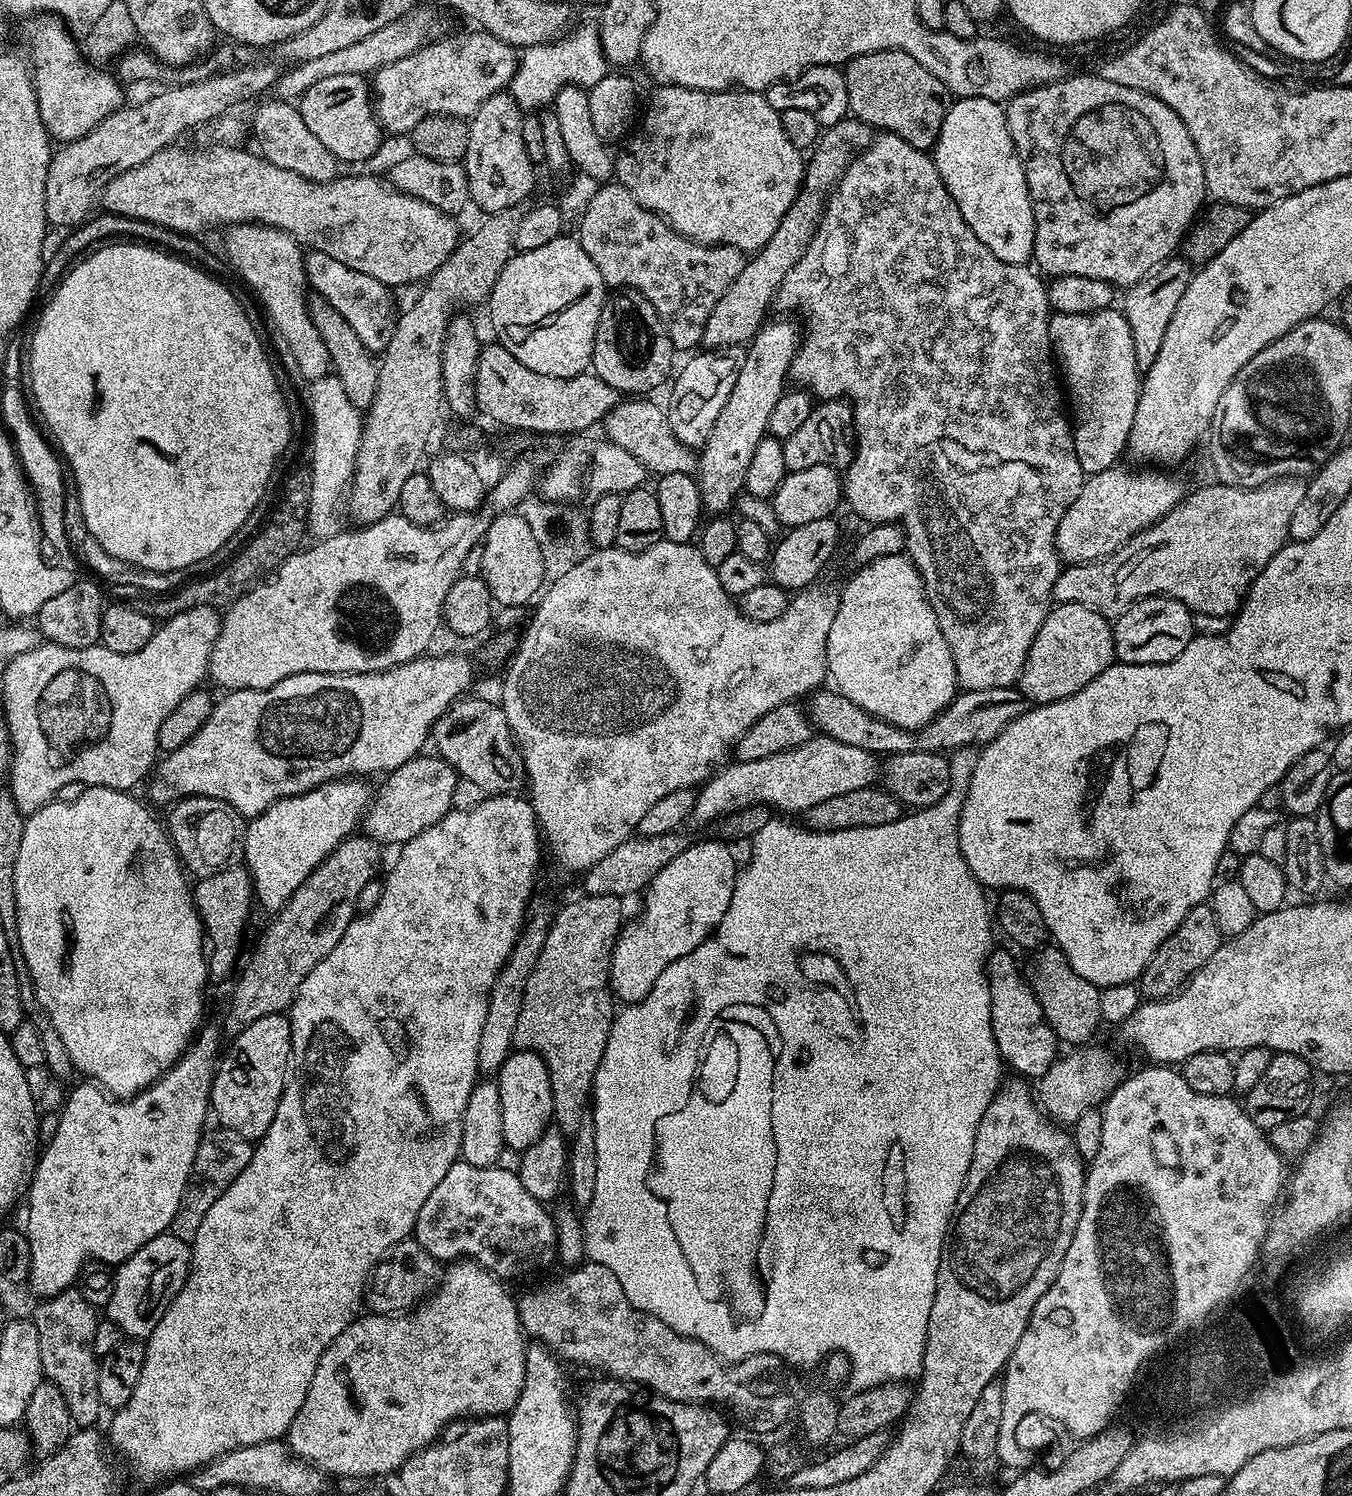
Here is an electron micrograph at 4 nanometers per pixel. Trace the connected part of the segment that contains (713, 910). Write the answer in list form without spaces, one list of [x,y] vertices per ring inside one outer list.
[[[715,839],[700,840],[697,844],[696,841],[689,843],[688,848],[682,850],[678,858],[674,858],[674,862],[662,866],[662,870],[658,870],[643,893],[644,909],[641,910],[640,917],[633,924],[625,923],[620,935],[616,937],[608,979],[613,997],[621,1005],[636,1004],[646,998],[654,982],[658,982],[658,974],[662,974],[662,970],[666,970],[670,962],[690,954],[690,950],[694,950],[705,938],[711,936],[712,931],[722,922],[722,914],[726,914],[726,906],[730,906],[730,898],[734,894],[738,863],[732,857],[731,850],[724,845],[727,843],[723,839]]]

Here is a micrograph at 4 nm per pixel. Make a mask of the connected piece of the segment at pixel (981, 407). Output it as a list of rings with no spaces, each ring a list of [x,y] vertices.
[[[881,131],[879,134],[873,135],[872,143],[849,162],[848,169],[844,171],[842,178],[836,184],[836,189],[832,191],[825,203],[824,215],[820,217],[820,225],[816,227],[816,233],[810,242],[810,246],[801,260],[797,260],[796,265],[786,274],[782,286],[776,291],[774,304],[776,308],[780,307],[784,311],[781,313],[784,314],[792,314],[788,312],[794,311],[795,308],[801,308],[808,315],[808,332],[806,328],[788,371],[791,383],[811,392],[817,401],[845,400],[854,405],[854,455],[842,476],[843,499],[862,519],[868,520],[866,522],[869,525],[897,523],[904,529],[904,547],[907,555],[924,580],[924,588],[928,592],[928,600],[932,603],[932,609],[938,618],[938,626],[952,651],[957,685],[965,692],[1013,687],[1020,679],[1028,651],[1038,634],[1038,630],[1042,630],[1042,622],[1054,607],[1052,591],[1062,571],[1060,551],[1056,549],[1056,531],[1062,514],[1066,514],[1066,510],[1072,505],[1074,498],[1078,498],[1078,494],[1084,489],[1086,479],[1086,473],[1082,470],[1082,466],[1078,462],[1078,454],[1074,450],[1070,416],[1066,411],[1066,396],[1062,391],[1061,381],[1058,379],[1057,365],[1054,363],[1054,345],[1052,336],[1048,333],[1050,309],[1045,281],[1031,267],[1023,264],[1007,264],[1002,262],[1002,258],[994,258],[994,254],[990,254],[990,250],[986,250],[986,246],[982,246],[982,242],[978,242],[978,234],[974,234],[974,230],[970,230],[970,226],[966,226],[966,218],[962,218],[962,210],[958,210],[954,198],[950,198],[950,190],[946,190],[931,155],[910,146],[910,142],[898,138],[892,132]]]

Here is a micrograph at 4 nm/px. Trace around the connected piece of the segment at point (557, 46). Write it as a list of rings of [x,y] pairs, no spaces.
[[[595,23],[578,24],[551,44],[530,46],[519,53],[516,72],[512,76],[510,85],[510,94],[521,109],[535,109],[532,108],[535,104],[551,105],[558,90],[565,84],[579,84],[581,88],[589,90],[610,72],[610,63],[604,56],[603,44],[600,41],[599,27]]]

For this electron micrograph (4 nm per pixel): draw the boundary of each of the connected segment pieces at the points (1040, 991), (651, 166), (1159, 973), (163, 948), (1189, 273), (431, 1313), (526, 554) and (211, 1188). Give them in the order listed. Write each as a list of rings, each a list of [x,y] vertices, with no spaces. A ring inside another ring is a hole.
[[[1045,946],[1035,949],[1032,956],[1023,965],[1024,975],[1028,977],[1028,985],[1034,990],[1038,998],[1038,1006],[1042,1006],[1042,1014],[1046,1022],[1054,1030],[1057,1041],[1064,1040],[1068,1046],[1084,1046],[1099,1028],[1102,1028],[1100,1011],[1098,1010],[1098,998],[1100,989],[1096,985],[1086,982],[1074,966],[1066,958],[1061,948]]]
[[[665,84],[655,89],[657,92],[648,100],[648,109],[643,109],[644,121],[639,121],[638,127],[627,137],[624,149],[614,156],[614,180],[615,183],[626,186],[630,194],[646,210],[654,215],[662,217],[665,222],[671,224],[672,229],[686,238],[690,238],[699,244],[725,244],[734,246],[739,252],[755,254],[760,251],[770,238],[774,238],[774,230],[778,230],[778,222],[790,210],[794,198],[800,192],[800,183],[804,180],[805,157],[801,149],[786,138],[786,130],[782,130],[780,113],[770,106],[767,95],[764,92],[749,92],[747,90],[725,90],[722,92],[707,92],[697,88],[683,88],[677,84]]]
[[[1205,902],[1194,906],[1194,910],[1190,910],[1190,914],[1182,918],[1178,930],[1174,930],[1174,934],[1170,934],[1170,938],[1166,938],[1166,942],[1158,946],[1154,958],[1141,974],[1138,981],[1141,997],[1149,1001],[1166,1000],[1169,996],[1176,995],[1199,968],[1206,966],[1206,962],[1220,947],[1222,947],[1222,933],[1211,903]]]
[[[88,786],[77,792],[80,793],[73,800],[57,798],[25,819],[22,846],[18,846],[14,869],[18,937],[22,954],[29,966],[37,1000],[54,1028],[58,1030],[58,1035],[62,1037],[73,1069],[77,1073],[81,1072],[84,1075],[81,1077],[95,1082],[113,1097],[127,1098],[149,1088],[163,1072],[168,1071],[180,1059],[185,1048],[202,1027],[200,1019],[204,1016],[204,987],[210,984],[204,923],[201,922],[196,904],[192,901],[189,877],[175,848],[172,847],[172,841],[168,839],[165,825],[161,821],[159,824],[152,817],[153,809],[147,803],[139,804],[132,794],[113,788]]]
[[[1176,254],[1162,261],[1152,273],[1143,276],[1123,293],[1122,311],[1134,338],[1134,358],[1142,370],[1154,366],[1162,338],[1166,338],[1166,326],[1170,326],[1170,318],[1174,318],[1174,310],[1178,310],[1178,302],[1182,302],[1182,294],[1186,294],[1186,286],[1193,275],[1193,265],[1183,255]]]
[[[459,1259],[447,1265],[448,1273],[443,1273],[438,1287],[423,1302],[416,1305],[407,1314],[381,1316],[379,1314],[364,1314],[352,1321],[330,1346],[318,1358],[318,1370],[314,1370],[314,1382],[310,1382],[310,1390],[306,1390],[306,1402],[302,1402],[302,1410],[288,1427],[286,1443],[295,1455],[307,1460],[321,1472],[332,1476],[384,1476],[387,1472],[399,1473],[403,1464],[416,1452],[428,1447],[433,1440],[443,1433],[445,1427],[461,1418],[481,1416],[499,1416],[512,1411],[522,1394],[522,1386],[526,1378],[526,1354],[528,1348],[525,1333],[521,1329],[516,1300],[507,1292],[505,1281],[499,1276],[488,1272],[475,1260]]]
[[[513,511],[496,516],[494,522],[490,522],[490,530],[486,530],[479,552],[478,575],[486,582],[493,601],[501,609],[517,610],[523,604],[531,605],[545,587],[542,550],[539,549],[538,539],[534,538],[524,517],[516,517]]]
[[[212,1126],[205,1131],[198,1142],[198,1154],[194,1154],[192,1173],[188,1179],[186,1190],[182,1194],[182,1202],[178,1206],[178,1214],[174,1214],[171,1235],[180,1240],[191,1242],[198,1234],[198,1226],[202,1226],[202,1218],[210,1211],[210,1206],[226,1194],[230,1182],[250,1166],[250,1158],[254,1147],[253,1141],[242,1138],[242,1134],[234,1134],[234,1130]]]

